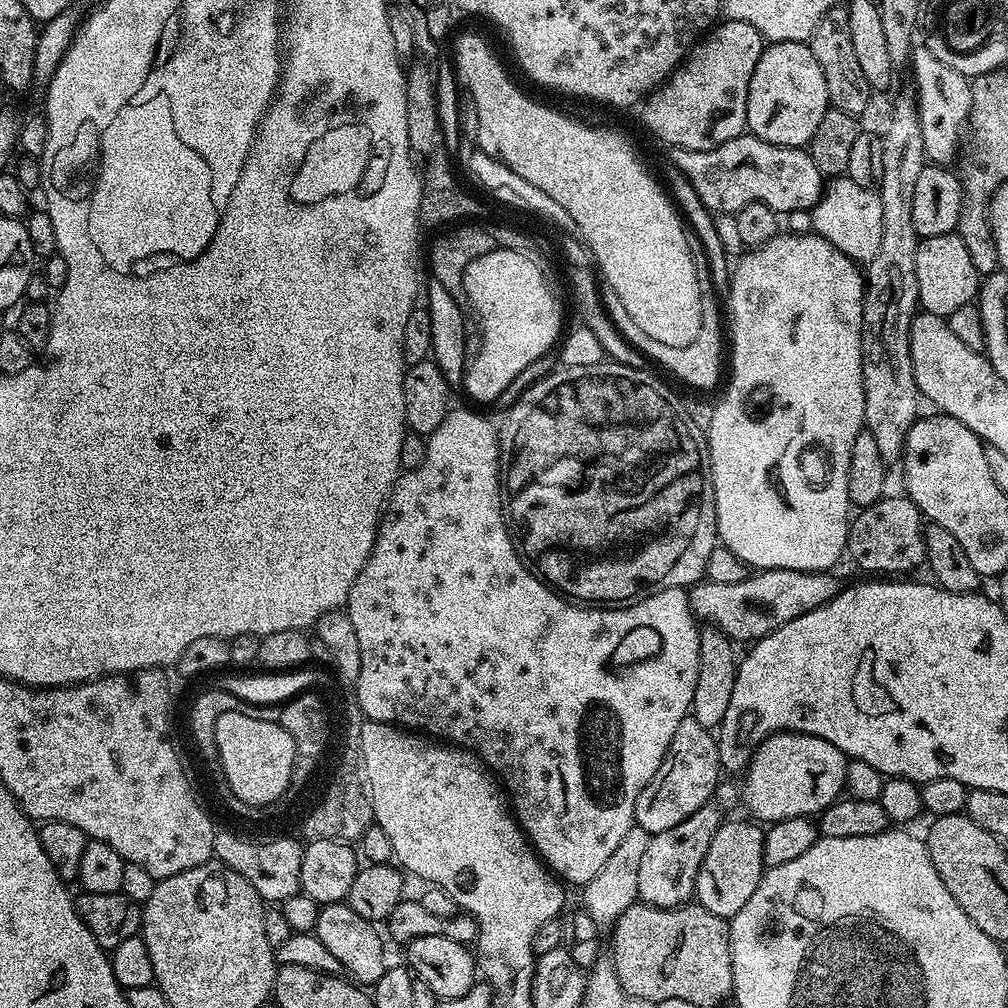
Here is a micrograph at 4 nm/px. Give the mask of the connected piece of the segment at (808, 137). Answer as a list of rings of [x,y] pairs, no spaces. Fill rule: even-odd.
[[[799,40],[772,42],[754,66],[748,87],[747,131],[778,146],[804,148],[814,138],[818,122],[829,110],[826,78],[811,47]]]

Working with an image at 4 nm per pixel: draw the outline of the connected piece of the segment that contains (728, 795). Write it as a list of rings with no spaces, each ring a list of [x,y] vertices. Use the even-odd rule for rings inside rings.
[[[727,782],[716,785],[716,795],[707,800],[690,818],[678,820],[651,833],[646,854],[638,871],[638,897],[643,903],[659,908],[679,908],[693,899],[696,890],[698,870],[710,842],[724,821],[729,819],[732,807],[738,804],[738,788]],[[664,828],[664,829],[663,829]]]

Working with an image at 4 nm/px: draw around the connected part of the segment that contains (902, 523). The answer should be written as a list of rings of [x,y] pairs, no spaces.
[[[885,494],[878,502],[874,502],[868,508],[861,508],[851,517],[848,526],[847,555],[852,555],[852,560],[860,568],[865,568],[868,574],[912,574],[919,564],[925,563],[924,554],[924,529],[925,521],[922,513],[913,500],[907,495],[891,496]]]

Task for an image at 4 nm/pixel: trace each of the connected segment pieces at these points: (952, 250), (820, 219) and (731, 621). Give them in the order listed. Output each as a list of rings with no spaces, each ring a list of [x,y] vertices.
[[[956,233],[926,236],[921,239],[916,251],[916,277],[918,278],[919,307],[930,314],[948,317],[960,306],[966,306],[977,299],[982,277],[974,270],[974,261],[970,258],[970,250],[966,250],[966,242]]]
[[[847,176],[835,177],[821,193],[812,213],[815,233],[858,264],[867,264],[878,254],[882,240],[882,204],[877,191],[858,186]]]
[[[785,568],[761,569],[747,575],[740,582],[700,581],[689,589],[689,600],[693,615],[699,621],[719,627],[732,640],[755,642],[831,599],[838,588],[831,576],[825,572]]]

